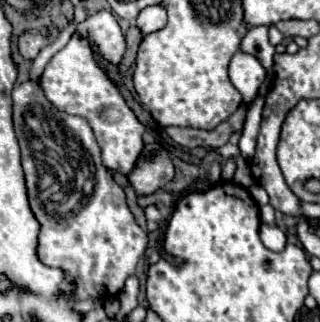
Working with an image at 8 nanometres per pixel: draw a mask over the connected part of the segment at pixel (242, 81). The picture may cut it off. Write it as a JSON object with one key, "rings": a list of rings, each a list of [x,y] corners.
{"rings":[[[238,51],[230,61],[230,81],[242,95],[242,105],[250,105],[260,85],[266,79],[266,69],[260,65],[260,61],[254,55]]]}

